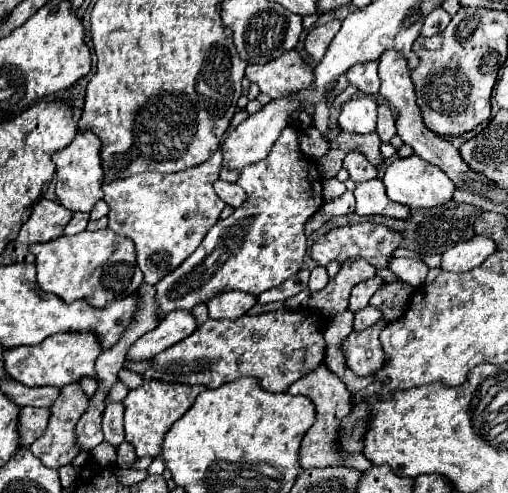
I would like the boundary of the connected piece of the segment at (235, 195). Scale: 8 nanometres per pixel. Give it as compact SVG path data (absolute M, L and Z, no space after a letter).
M217 179L213 183L215 187L215 193L231 207L239 207L243 201L245 201L245 191L237 185L237 183L229 183L229 181L223 181L223 179Z

